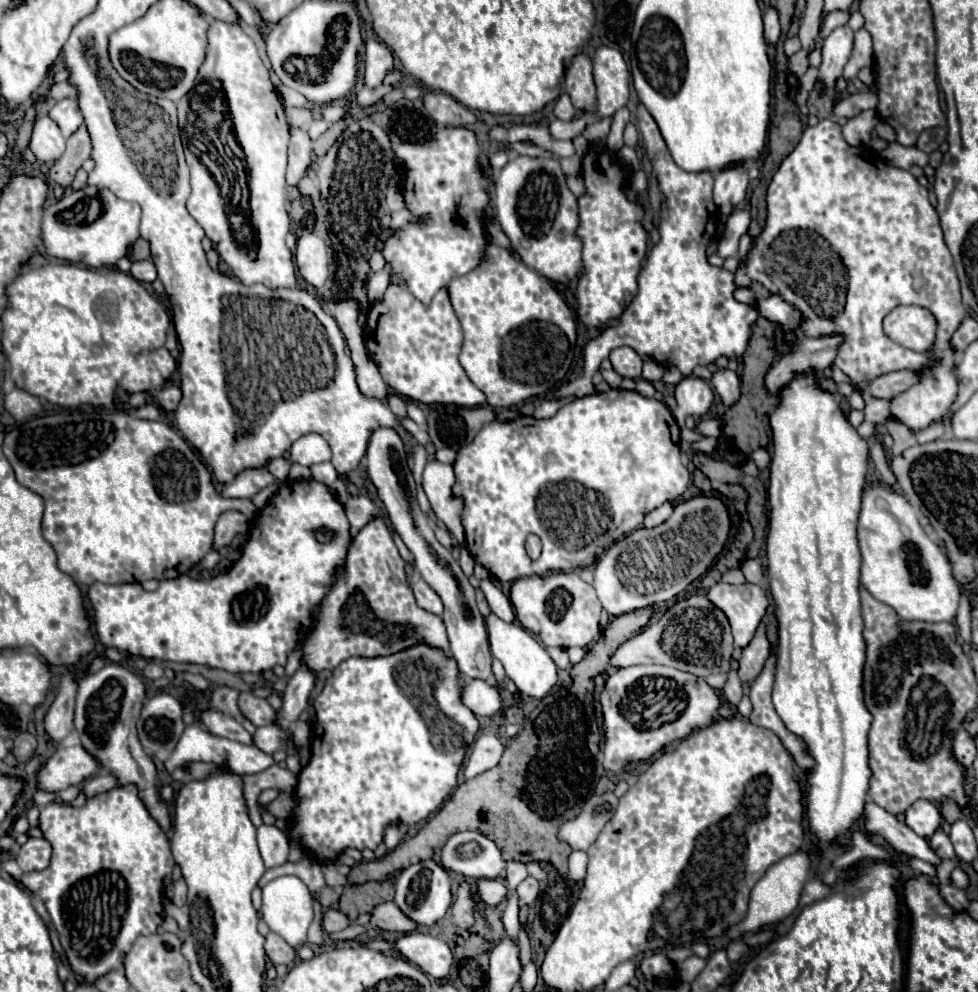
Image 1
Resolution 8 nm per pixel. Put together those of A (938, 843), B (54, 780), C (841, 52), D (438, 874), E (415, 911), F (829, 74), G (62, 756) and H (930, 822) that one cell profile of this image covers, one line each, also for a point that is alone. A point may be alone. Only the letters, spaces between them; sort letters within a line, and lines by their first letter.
A
B G
C F
D E
H

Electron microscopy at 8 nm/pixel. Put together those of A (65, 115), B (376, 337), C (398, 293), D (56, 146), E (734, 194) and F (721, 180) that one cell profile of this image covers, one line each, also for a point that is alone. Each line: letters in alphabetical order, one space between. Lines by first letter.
A
B C
D
E F

